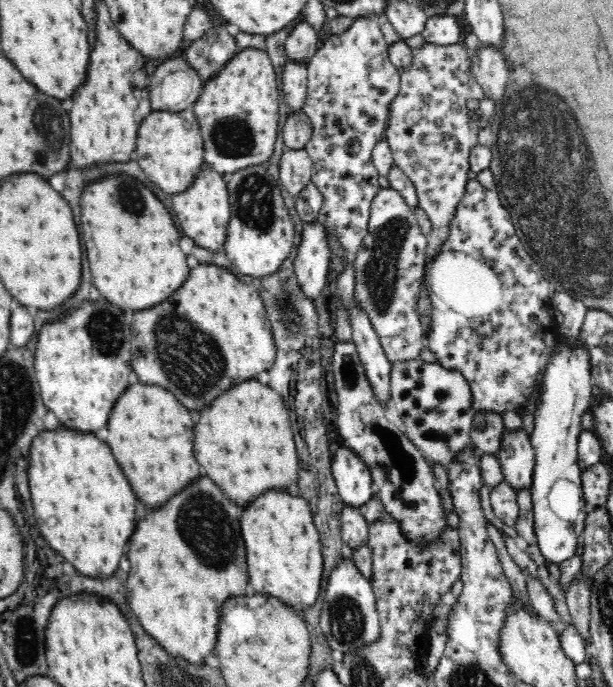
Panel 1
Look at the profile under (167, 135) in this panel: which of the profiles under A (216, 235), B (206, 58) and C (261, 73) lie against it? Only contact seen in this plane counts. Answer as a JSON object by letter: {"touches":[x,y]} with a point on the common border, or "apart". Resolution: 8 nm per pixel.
{"A":{"touches":[192,183]},"B":"apart","C":{"touches":[201,133]}}

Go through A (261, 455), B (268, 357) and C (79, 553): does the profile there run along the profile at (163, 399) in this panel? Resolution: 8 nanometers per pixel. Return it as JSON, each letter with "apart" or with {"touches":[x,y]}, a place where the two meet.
{"A":{"touches":[194,451]},"B":{"touches":[167,391]},"C":{"touches":[121,469]}}

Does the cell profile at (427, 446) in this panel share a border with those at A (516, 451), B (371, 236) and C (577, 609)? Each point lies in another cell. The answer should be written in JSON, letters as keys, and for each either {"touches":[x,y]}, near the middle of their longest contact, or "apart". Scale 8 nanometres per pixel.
{"A":"apart","B":{"touches":[405,361]},"C":"apart"}

